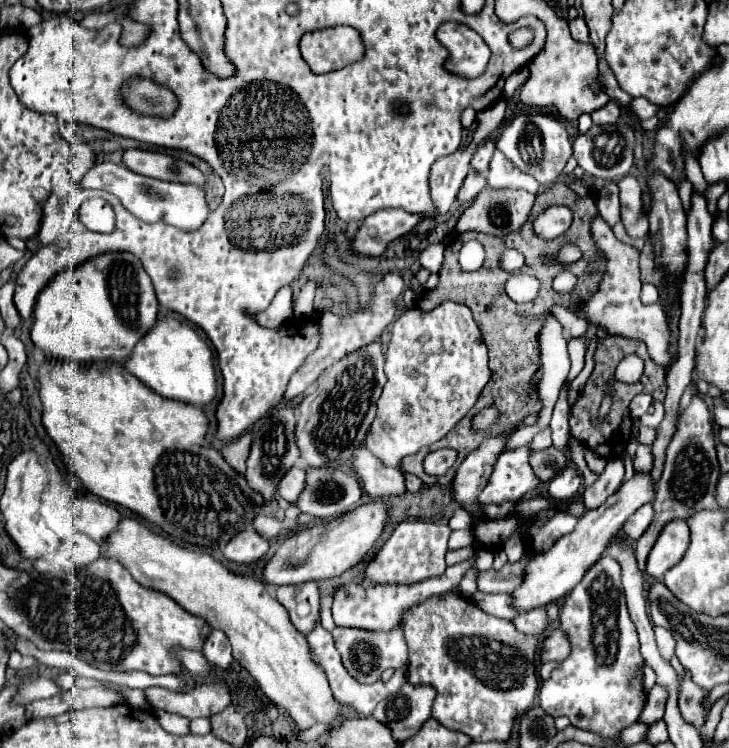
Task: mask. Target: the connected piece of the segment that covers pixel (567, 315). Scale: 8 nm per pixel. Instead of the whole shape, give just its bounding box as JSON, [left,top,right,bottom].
[552,305,591,344]

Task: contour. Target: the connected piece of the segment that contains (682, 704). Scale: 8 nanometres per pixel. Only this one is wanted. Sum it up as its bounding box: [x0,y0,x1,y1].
[679,675,709,729]

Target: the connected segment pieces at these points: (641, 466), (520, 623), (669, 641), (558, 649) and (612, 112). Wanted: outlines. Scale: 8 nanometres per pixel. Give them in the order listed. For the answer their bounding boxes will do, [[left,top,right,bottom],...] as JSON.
[[635,445,653,473],[513,609,551,635],[655,627,673,661],[541,629,571,663],[591,101,621,125]]

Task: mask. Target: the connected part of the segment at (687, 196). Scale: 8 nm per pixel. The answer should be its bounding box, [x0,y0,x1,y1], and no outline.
[677,179,693,212]

